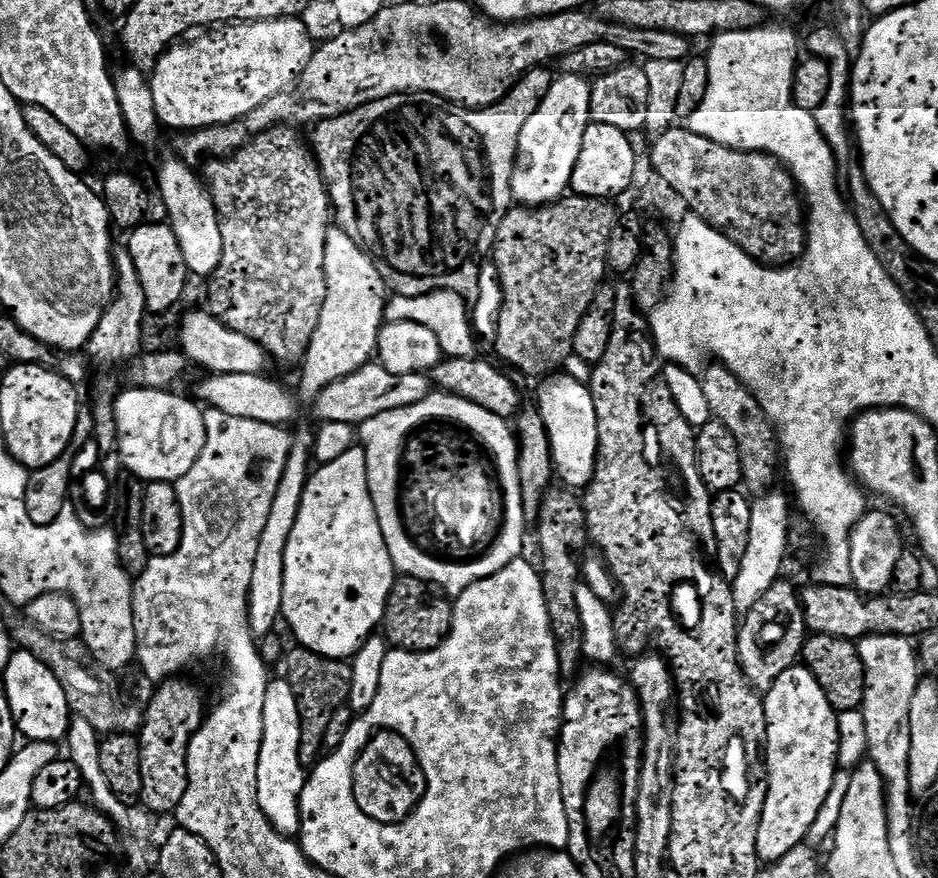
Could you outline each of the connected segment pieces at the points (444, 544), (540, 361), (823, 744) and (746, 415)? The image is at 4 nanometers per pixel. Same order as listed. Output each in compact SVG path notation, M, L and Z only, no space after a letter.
M433 390L420 402L414 402L405 408L390 410L386 414L378 414L370 418L364 424L359 425L358 440L366 454L366 482L370 486L370 498L374 502L374 514L378 514L378 526L382 526L382 538L386 538L386 550L390 550L390 558L394 562L397 573L400 576L417 576L429 586L435 586L441 593L455 598L462 595L474 582L482 578L490 578L498 574L510 562L521 559L524 548L524 507L522 506L522 486L515 470L509 470L506 474L484 474L484 466L476 464L476 458L466 454L468 450L466 442L478 442L478 438L485 438L488 435L486 426L485 408L470 402L466 398L452 396L449 392Z
M568 194L555 204L513 207L502 218L496 247L490 256L493 261L496 259L500 292L504 295L500 317L496 320L496 352L509 369L517 368L528 376L543 378L567 365L568 357L573 355L572 343L574 334L578 334L578 322L582 322L594 294L605 283L604 272L609 271L610 230L614 230L618 219L618 212L612 206L607 200Z
M803 666L786 670L763 701L768 727L768 789L762 818L758 822L756 852L761 861L771 862L782 858L782 854L790 854L794 846L809 839L808 831L815 826L832 792L838 771L839 718L836 709L830 706L830 698L822 694L818 678Z
M712 362L702 372L702 383L706 402L710 402L712 415L738 442L738 454L742 458L743 483L753 488L753 493L760 494L769 487L768 484L776 476L776 460L778 464L778 444L774 439L774 429L768 415L758 406L754 394L743 384L729 368L719 362Z

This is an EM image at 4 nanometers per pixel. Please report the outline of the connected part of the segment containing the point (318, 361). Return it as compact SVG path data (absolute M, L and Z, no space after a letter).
M339 226L329 227L326 234L326 302L322 302L322 314L318 318L318 330L310 338L300 372L301 397L315 397L330 382L346 378L376 356L376 343L380 329L384 327L384 307L390 299L390 289L382 274L360 247L360 241L349 236Z

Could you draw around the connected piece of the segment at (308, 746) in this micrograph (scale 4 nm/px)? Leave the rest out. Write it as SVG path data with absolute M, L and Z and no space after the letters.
M299 646L287 649L282 664L283 667L288 667L286 678L294 690L294 698L298 698L298 718L302 722L300 761L308 770L321 759L326 726L329 725L334 710L347 703L352 681L352 665L348 660L326 658L322 654L314 654L308 648Z

